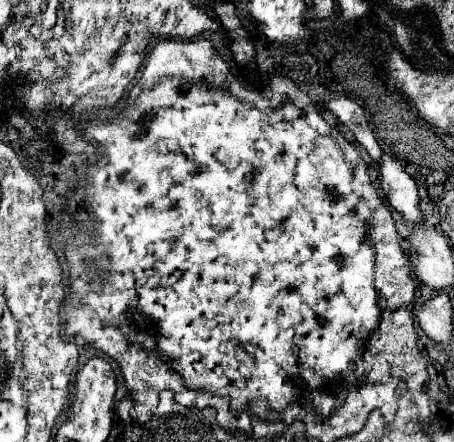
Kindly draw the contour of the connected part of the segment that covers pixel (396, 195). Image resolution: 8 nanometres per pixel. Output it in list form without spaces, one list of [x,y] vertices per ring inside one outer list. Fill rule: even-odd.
[[[383,156],[381,160],[381,188],[385,190],[389,204],[405,218],[405,222],[421,224],[423,212],[419,208],[417,184],[391,156]]]

